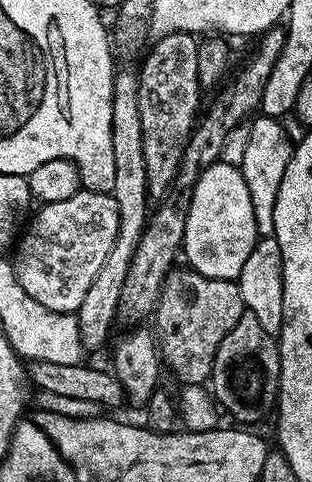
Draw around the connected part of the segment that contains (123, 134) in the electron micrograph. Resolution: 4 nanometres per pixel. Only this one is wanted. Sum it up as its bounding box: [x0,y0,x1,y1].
[76,68,150,352]

